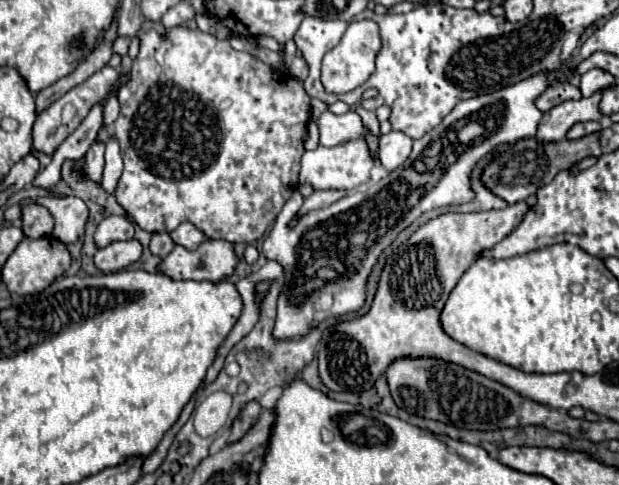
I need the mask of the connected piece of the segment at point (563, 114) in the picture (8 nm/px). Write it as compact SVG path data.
M598 91L588 99L582 97L578 101L566 101L566 103L552 107L552 111L544 113L534 139L540 139L540 143L558 143L558 141L566 139L566 133L574 123L600 121L602 119L602 115L598 111L600 97L602 97L602 93Z

